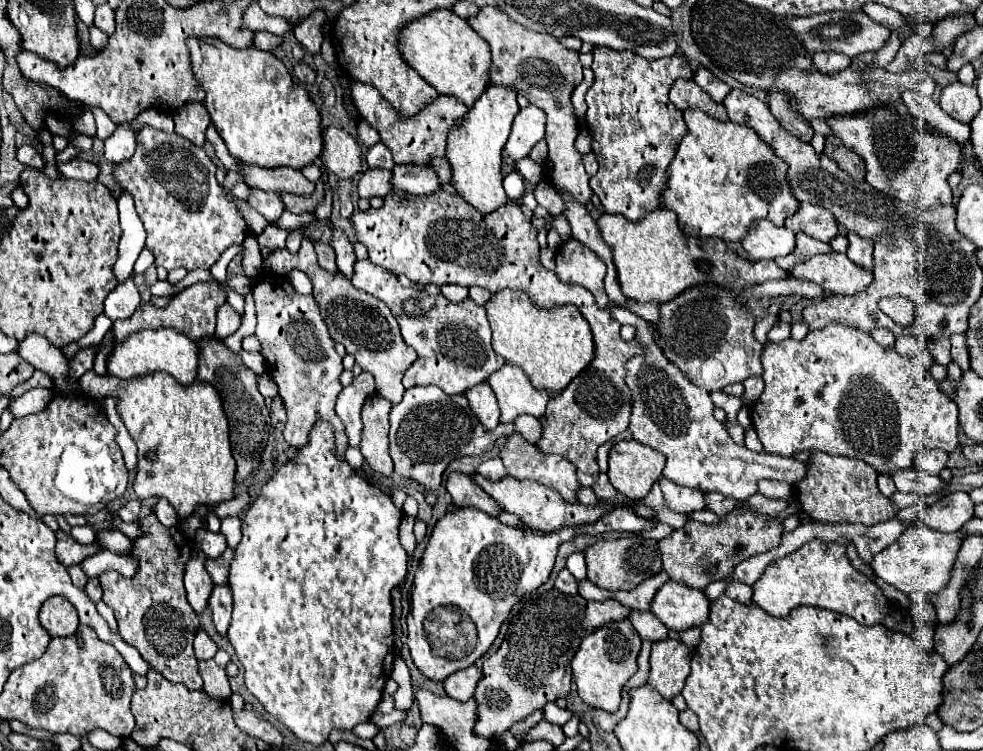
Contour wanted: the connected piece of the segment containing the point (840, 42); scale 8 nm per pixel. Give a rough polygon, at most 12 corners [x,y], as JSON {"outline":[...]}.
{"outline":[[863,10],[793,18],[809,54],[855,58],[891,36]]}

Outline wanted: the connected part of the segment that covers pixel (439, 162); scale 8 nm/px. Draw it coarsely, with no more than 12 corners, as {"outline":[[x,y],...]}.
{"outline":[[433,158],[430,162],[447,190],[456,195],[454,187],[450,184],[451,167],[445,158]]}

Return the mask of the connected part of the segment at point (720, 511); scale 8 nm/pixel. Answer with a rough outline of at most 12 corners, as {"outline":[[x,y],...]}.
{"outline":[[705,494],[705,508],[723,516],[739,502],[723,494]]}

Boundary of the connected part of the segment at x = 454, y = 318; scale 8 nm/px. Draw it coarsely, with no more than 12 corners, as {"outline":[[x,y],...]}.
{"outline":[[357,262],[355,288],[383,300],[419,354],[405,388],[445,394],[505,364],[485,308],[403,288]]}

